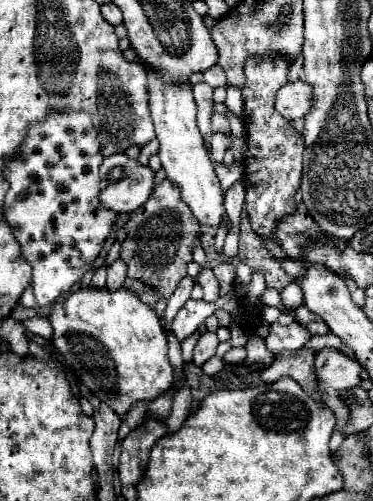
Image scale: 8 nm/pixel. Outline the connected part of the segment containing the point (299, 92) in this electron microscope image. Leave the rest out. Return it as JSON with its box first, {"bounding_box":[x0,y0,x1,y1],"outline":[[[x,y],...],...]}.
{"bounding_box":[276,80,314,122],"outline":[[[304,80],[288,82],[276,94],[276,110],[290,122],[304,118],[312,108],[312,98],[314,94],[308,82]]]}

